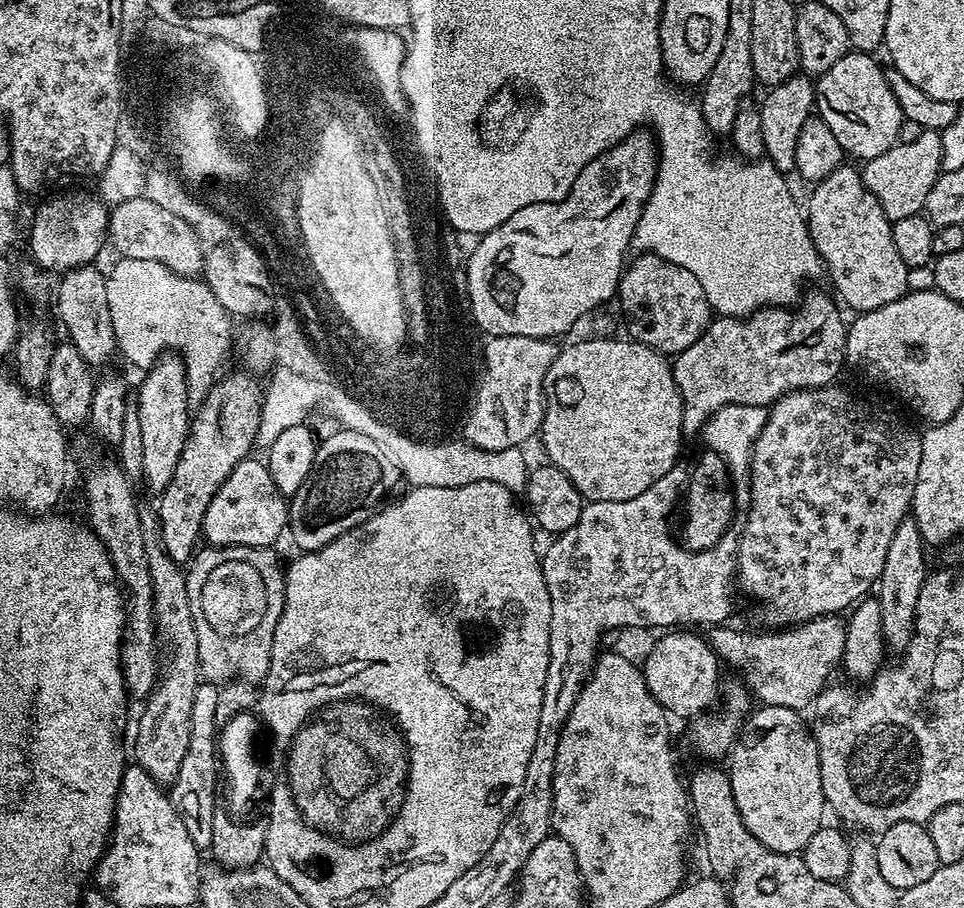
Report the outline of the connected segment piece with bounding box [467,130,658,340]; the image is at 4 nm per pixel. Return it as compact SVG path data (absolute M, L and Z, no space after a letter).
M637 130L631 132L622 142L618 142L610 150L606 150L594 162L587 164L578 174L570 194L564 200L556 202L542 202L541 204L531 204L522 206L518 214L514 214L502 226L498 226L493 232L483 233L476 244L476 249L471 249L468 256L468 281L469 294L471 296L471 310L475 323L485 332L488 331L489 337L503 336L512 337L516 334L529 336L530 338L560 338L563 332L568 332L587 312L595 313L599 304L604 304L608 299L617 295L620 286L620 277L623 276L626 267L624 255L632 248L632 236L641 227L644 219L644 204L650 198L652 187L656 185L656 165L658 163L658 149L653 133L648 130Z

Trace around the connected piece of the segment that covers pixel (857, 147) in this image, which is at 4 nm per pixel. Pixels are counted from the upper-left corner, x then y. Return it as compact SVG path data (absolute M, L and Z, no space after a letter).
M850 50L815 81L815 111L828 123L845 153L849 157L857 156L860 162L878 158L878 154L886 154L886 150L893 148L900 139L900 127L905 120L898 98L894 98L894 90L890 90L884 77L884 68L876 58Z

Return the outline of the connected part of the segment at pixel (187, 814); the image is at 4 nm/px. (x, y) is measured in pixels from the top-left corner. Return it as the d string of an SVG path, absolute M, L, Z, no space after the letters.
M201 682L196 685L194 710L190 710L190 746L186 746L186 758L178 766L178 778L170 786L172 805L178 810L190 842L201 850L211 849L214 838L214 810L216 800L216 768L218 772L218 726L214 722L214 710L218 706L220 688Z

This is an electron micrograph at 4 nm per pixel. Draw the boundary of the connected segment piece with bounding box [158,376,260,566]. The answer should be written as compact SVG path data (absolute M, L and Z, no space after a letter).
M224 376L213 384L208 397L197 407L200 409L197 412L195 409L188 441L182 458L178 458L178 470L174 470L174 478L158 496L162 542L176 564L187 565L196 555L204 531L206 509L214 502L214 494L218 494L222 482L230 478L230 470L253 455L252 447L258 444L258 407L260 395L257 395L256 384L244 377L230 380Z

